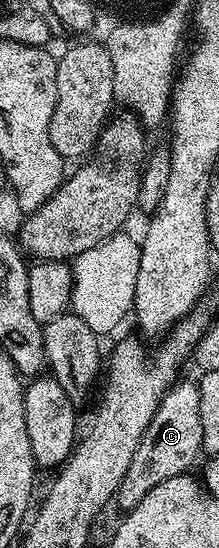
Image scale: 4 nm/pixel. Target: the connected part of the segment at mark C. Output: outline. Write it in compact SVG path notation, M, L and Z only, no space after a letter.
M180 378L172 383L171 388L159 402L157 413L153 413L153 421L145 429L141 437L141 445L137 445L137 453L133 453L133 461L129 461L129 469L125 469L125 477L117 492L117 503L123 506L124 512L132 511L149 493L149 489L161 485L161 481L169 481L169 477L186 475L192 470L195 462L200 462L199 455L203 451L203 430L201 429L201 393L198 382L194 378Z

